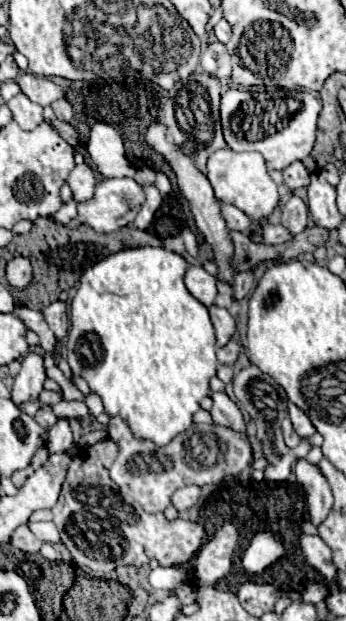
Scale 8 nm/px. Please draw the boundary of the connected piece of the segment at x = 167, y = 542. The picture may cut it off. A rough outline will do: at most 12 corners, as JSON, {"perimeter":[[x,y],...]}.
{"perimeter":[[112,440],[82,448],[52,508],[76,566],[188,562],[206,530],[122,500]]}

